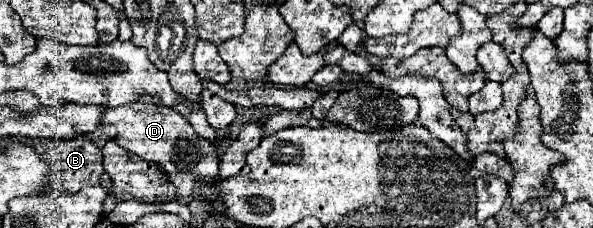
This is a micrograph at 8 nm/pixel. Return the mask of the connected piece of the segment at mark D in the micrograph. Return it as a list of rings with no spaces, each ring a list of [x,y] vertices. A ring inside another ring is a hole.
[[[133,102],[121,108],[103,106],[101,124],[113,124],[117,128],[117,144],[129,152],[135,152],[143,160],[161,164],[161,170],[167,172],[177,186],[179,202],[189,202],[199,182],[213,182],[219,174],[219,158],[213,144],[201,138],[189,120],[183,114],[173,112],[173,108],[145,102]]]

